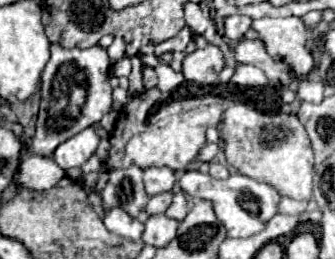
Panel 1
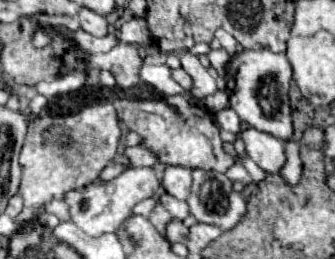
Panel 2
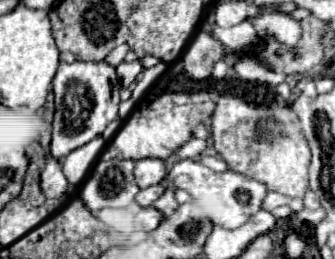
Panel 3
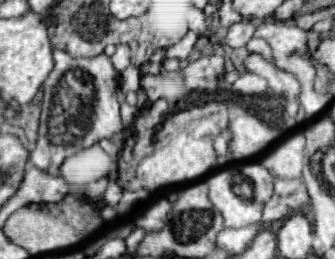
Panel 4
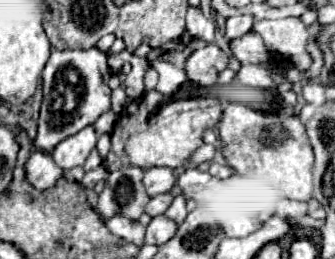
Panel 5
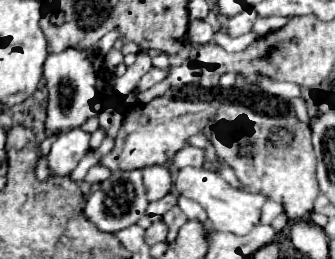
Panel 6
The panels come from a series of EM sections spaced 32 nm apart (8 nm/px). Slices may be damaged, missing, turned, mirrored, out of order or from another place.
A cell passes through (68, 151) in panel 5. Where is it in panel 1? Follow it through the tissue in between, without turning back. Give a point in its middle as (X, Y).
(73, 153)

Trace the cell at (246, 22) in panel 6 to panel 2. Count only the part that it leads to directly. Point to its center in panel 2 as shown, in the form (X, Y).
(91, 22)

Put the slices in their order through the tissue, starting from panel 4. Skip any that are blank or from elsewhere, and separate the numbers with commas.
4, 1, 5, 3, 2, 6

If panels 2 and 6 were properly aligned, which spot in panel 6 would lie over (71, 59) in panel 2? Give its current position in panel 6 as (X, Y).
(263, 59)

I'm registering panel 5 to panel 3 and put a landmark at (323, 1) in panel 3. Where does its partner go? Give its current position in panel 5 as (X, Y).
(327, 5)

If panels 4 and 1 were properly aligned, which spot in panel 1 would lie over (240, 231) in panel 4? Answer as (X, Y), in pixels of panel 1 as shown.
(245, 242)

